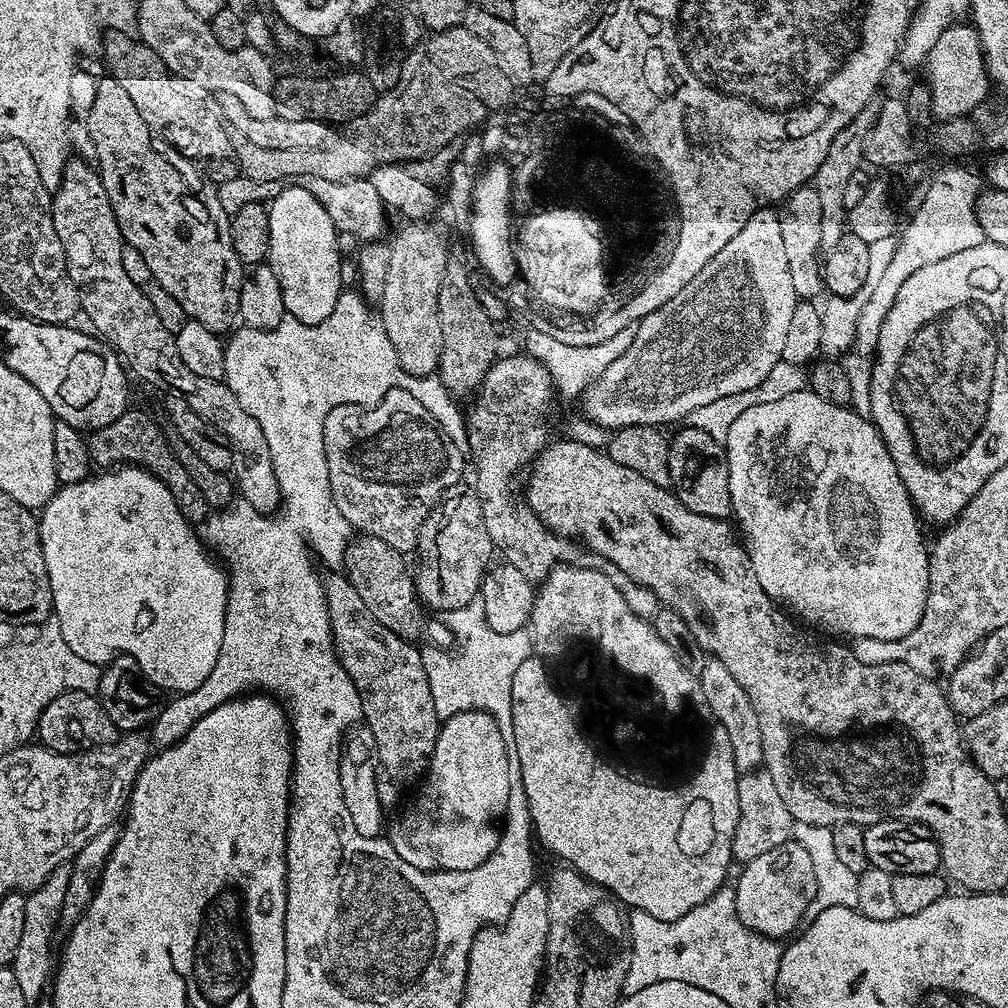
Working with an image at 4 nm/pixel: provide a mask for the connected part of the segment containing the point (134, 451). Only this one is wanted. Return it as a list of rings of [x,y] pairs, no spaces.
[[[135,410],[124,412],[114,422],[110,422],[110,426],[95,429],[87,437],[86,443],[93,465],[135,466],[153,472],[168,487],[178,510],[189,522],[203,522],[208,519],[210,509],[202,490],[194,486],[194,478],[190,478],[186,466],[182,466],[182,462],[178,462],[172,452],[165,429],[156,425],[156,420],[150,413]]]

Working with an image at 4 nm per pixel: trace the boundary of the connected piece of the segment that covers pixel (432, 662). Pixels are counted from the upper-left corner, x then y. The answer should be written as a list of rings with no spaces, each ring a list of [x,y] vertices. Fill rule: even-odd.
[[[478,598],[458,610],[443,613],[442,620],[456,639],[456,653],[451,656],[444,648],[420,648],[422,666],[430,682],[430,694],[434,696],[437,716],[447,718],[472,709],[490,714],[501,725],[511,725],[510,686],[514,686],[514,673],[518,671],[518,666],[522,666],[530,654],[529,633],[521,630],[502,634],[498,630],[490,630],[486,610]],[[468,676],[473,680],[472,688],[468,688]]]

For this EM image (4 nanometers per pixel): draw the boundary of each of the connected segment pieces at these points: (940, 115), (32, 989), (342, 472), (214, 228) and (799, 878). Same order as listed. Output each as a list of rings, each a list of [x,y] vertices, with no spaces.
[[[957,22],[951,28],[947,28],[938,38],[938,42],[934,42],[927,60],[922,65],[922,72],[928,75],[926,83],[932,99],[932,115],[937,121],[957,120],[959,116],[967,116],[975,112],[985,103],[984,98],[988,94],[990,77],[988,69],[984,67],[984,51],[982,50],[980,34],[972,27],[971,23]]]
[[[71,863],[58,866],[49,874],[42,886],[38,886],[33,892],[27,893],[26,923],[22,929],[22,938],[18,941],[18,954],[10,965],[12,973],[18,978],[18,987],[26,998],[29,1006],[36,1004],[40,994],[45,993],[54,964],[54,948],[52,952],[52,935],[60,924],[60,911],[62,902],[66,899],[66,890],[72,873]]]
[[[391,388],[377,404],[371,406],[359,404],[334,406],[334,410],[330,410],[330,414],[326,414],[324,423],[324,449],[326,450],[332,497],[338,510],[342,510],[342,518],[346,518],[346,522],[357,533],[382,538],[382,542],[386,542],[386,546],[394,546],[394,550],[405,554],[415,553],[416,543],[420,537],[420,527],[423,526],[424,519],[432,513],[433,508],[439,504],[441,496],[450,486],[461,483],[463,476],[460,475],[464,472],[464,456],[460,453],[460,447],[461,445],[457,441],[448,437],[446,430],[432,417],[430,410],[426,410],[426,406],[422,406],[422,402],[404,388]]]
[[[101,76],[92,96],[92,105],[88,108],[88,136],[96,147],[94,164],[102,178],[102,186],[106,186],[120,237],[125,244],[134,246],[142,258],[146,258],[146,266],[150,266],[154,278],[166,286],[178,306],[182,306],[187,319],[202,322],[206,330],[231,333],[240,320],[240,291],[246,275],[246,265],[234,250],[231,219],[226,210],[222,210],[222,202],[218,202],[215,194],[208,194],[205,200],[199,200],[188,189],[183,174],[156,149],[154,133],[146,126],[142,114],[138,114],[138,106],[134,106],[130,94],[118,86],[113,76]]]
[[[789,840],[780,847],[747,861],[738,882],[735,881],[735,908],[739,920],[747,928],[772,939],[781,939],[797,925],[812,902],[816,892],[813,856],[796,841]]]

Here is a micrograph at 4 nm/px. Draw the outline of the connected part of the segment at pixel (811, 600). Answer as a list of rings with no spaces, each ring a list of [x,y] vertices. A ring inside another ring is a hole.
[[[805,390],[789,394],[776,402],[764,402],[762,405],[751,406],[750,410],[743,411],[730,426],[726,451],[730,470],[732,516],[738,528],[740,523],[739,531],[747,541],[746,547],[752,569],[754,574],[758,574],[758,582],[762,582],[762,590],[766,590],[768,596],[781,605],[787,606],[793,613],[801,612],[810,623],[821,624],[822,627],[829,628],[840,636],[897,640],[914,631],[922,618],[924,603],[928,597],[930,548],[926,540],[924,544],[924,532],[920,529],[921,517],[916,507],[912,505],[912,499],[902,478],[898,478],[894,458],[890,458],[884,440],[871,419],[859,416],[857,412],[852,411],[851,407],[843,408],[837,404],[831,404],[826,402],[826,398],[818,398],[818,394]]]

